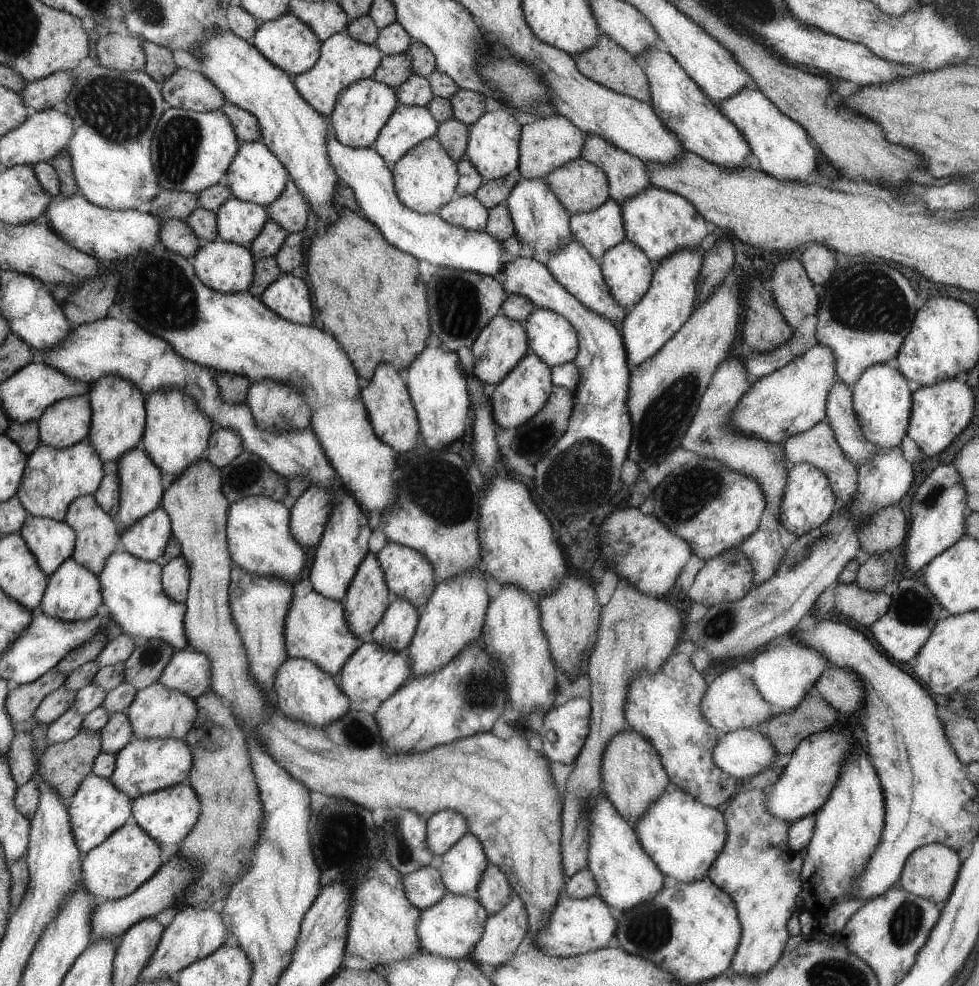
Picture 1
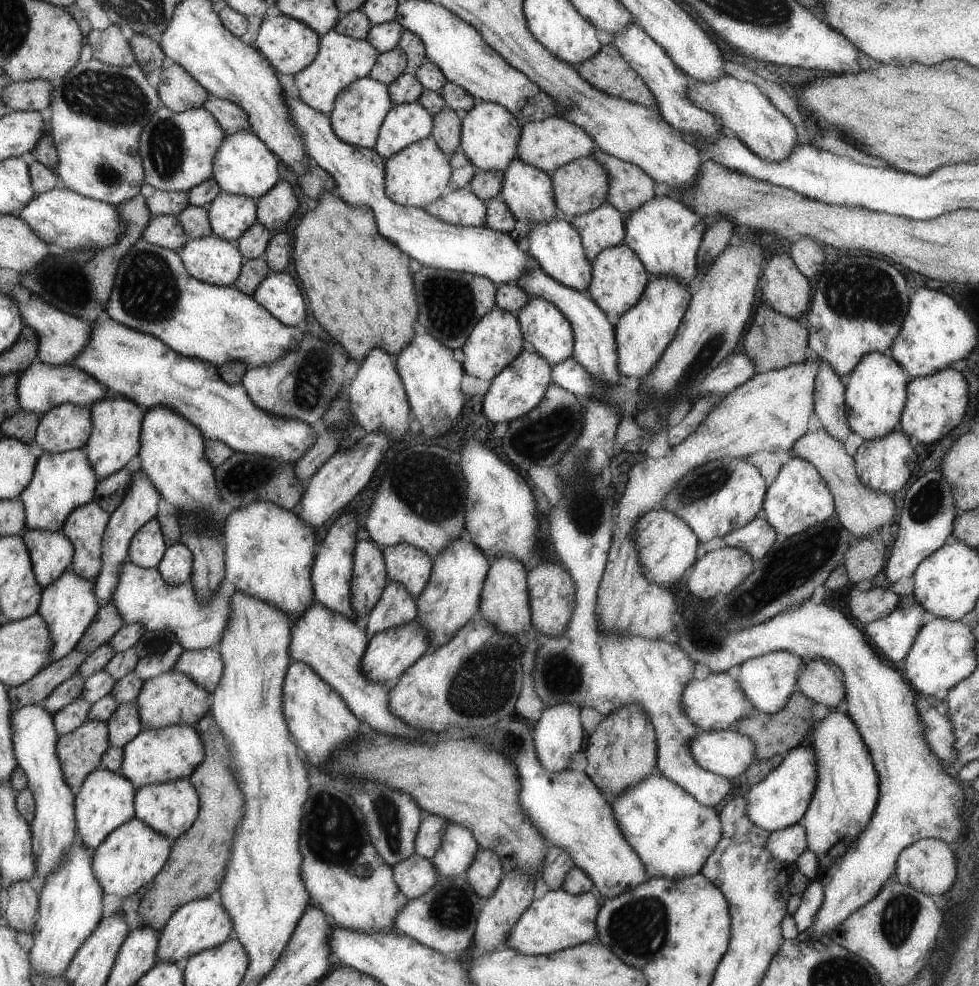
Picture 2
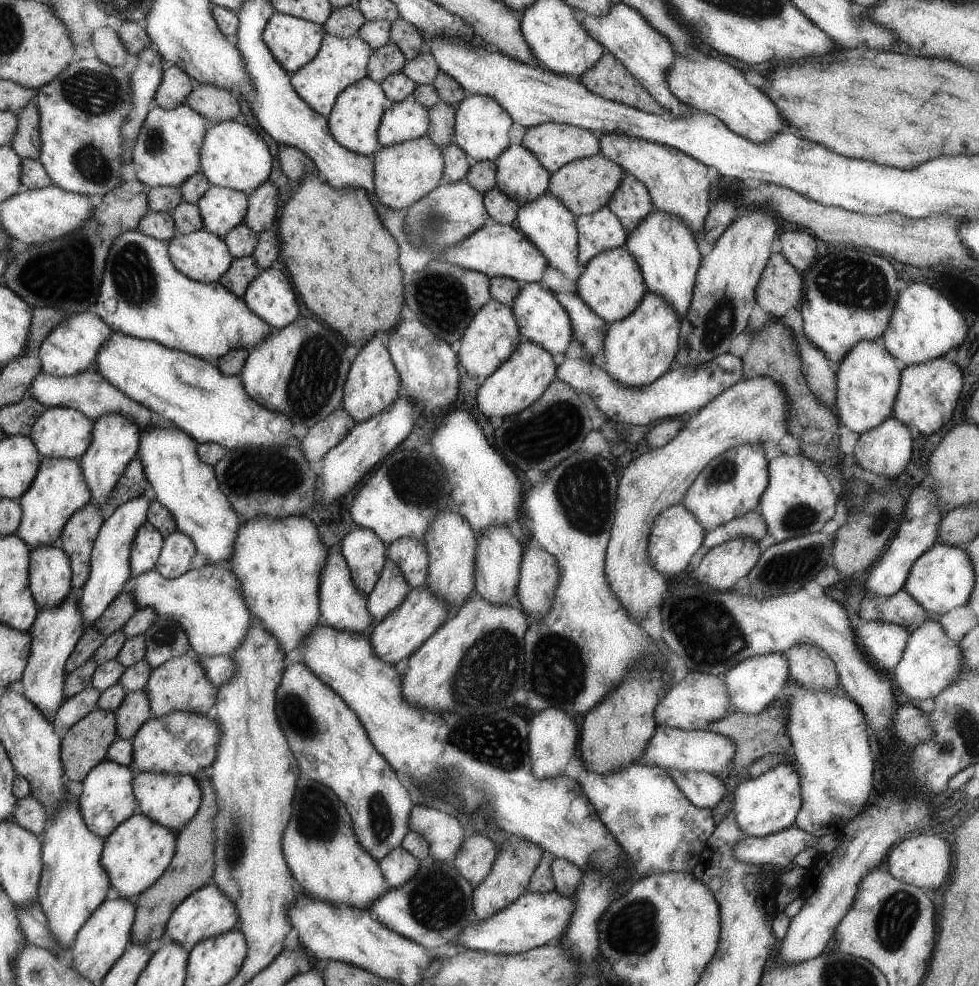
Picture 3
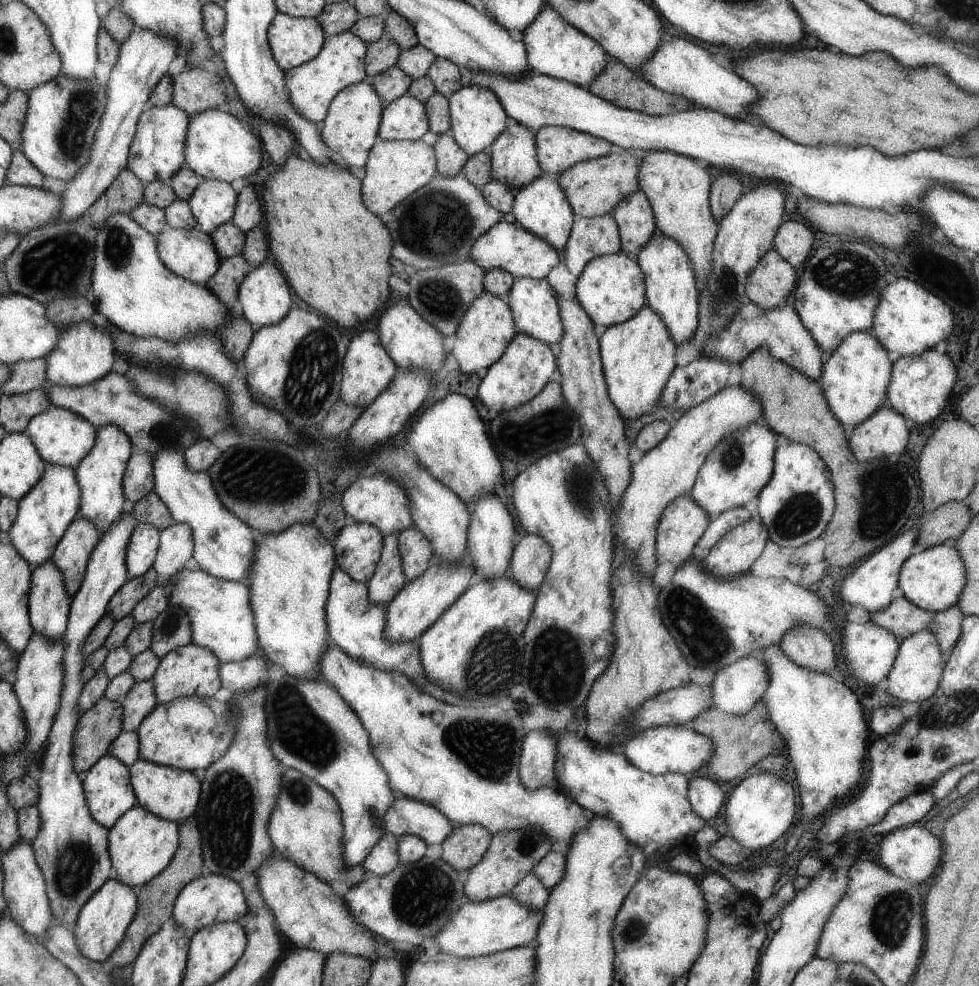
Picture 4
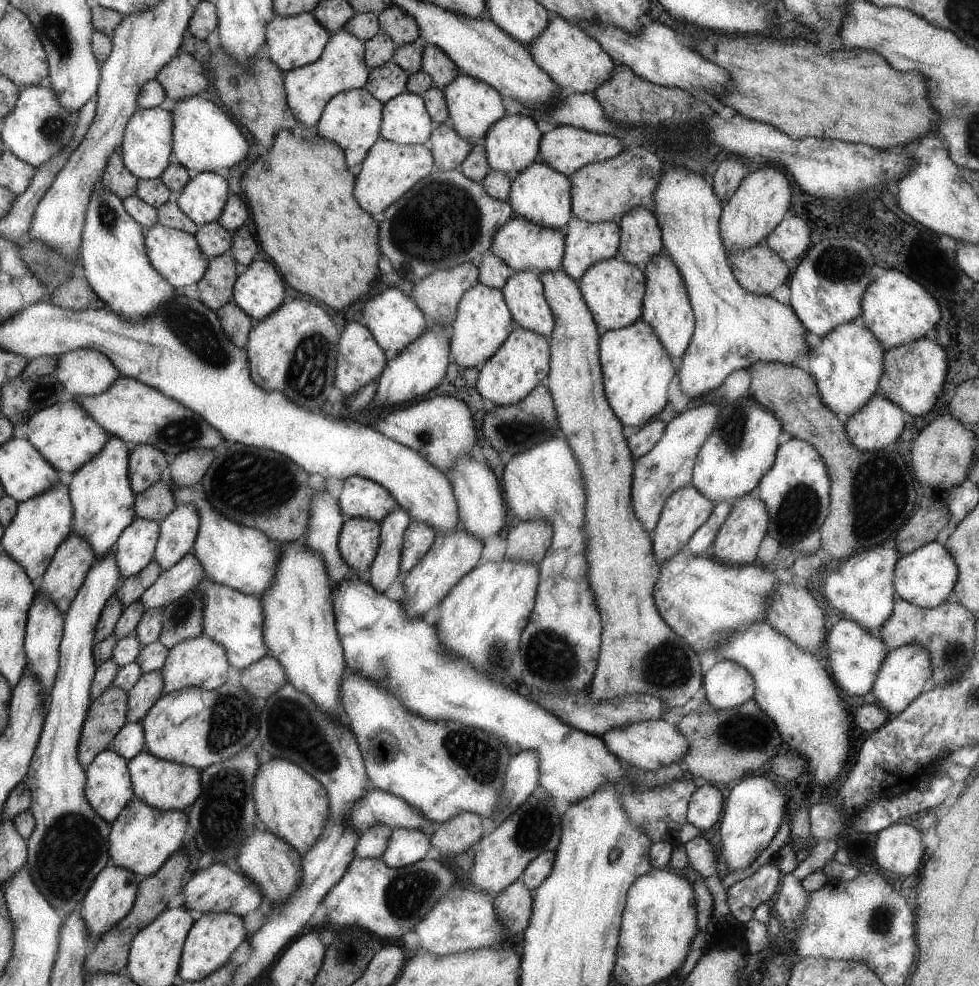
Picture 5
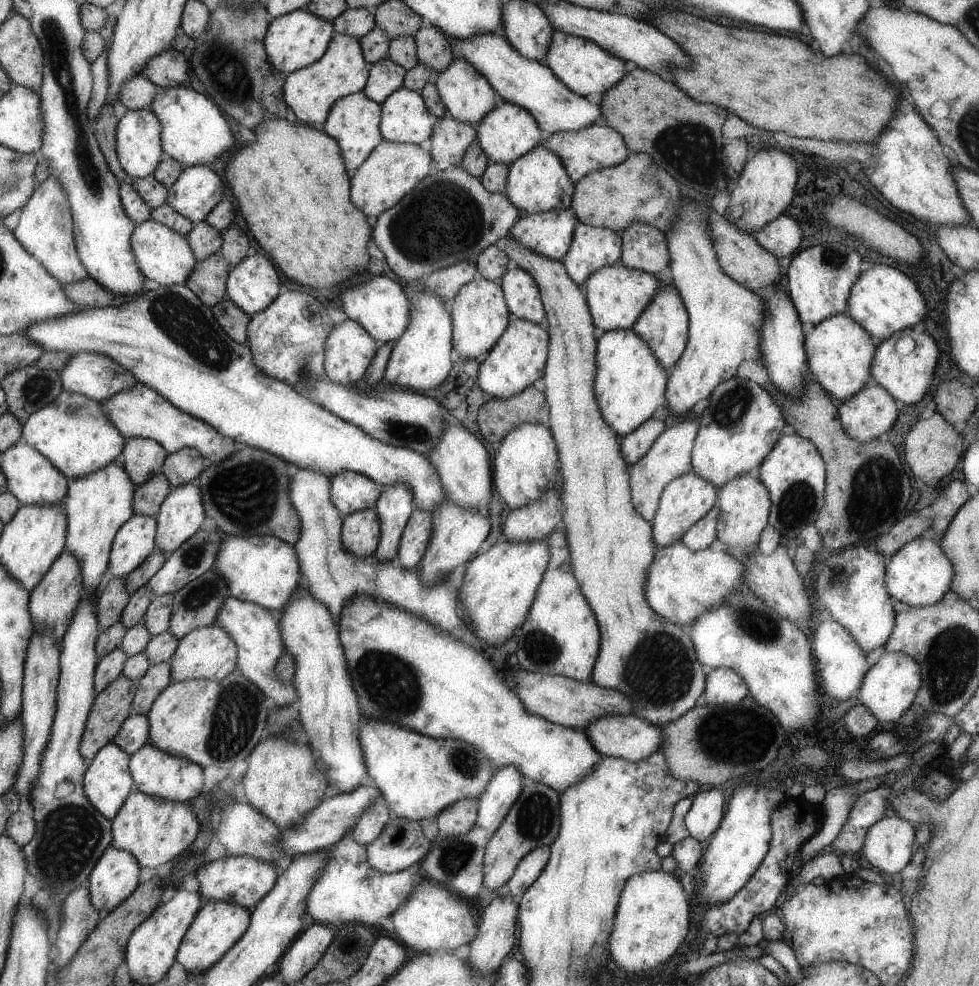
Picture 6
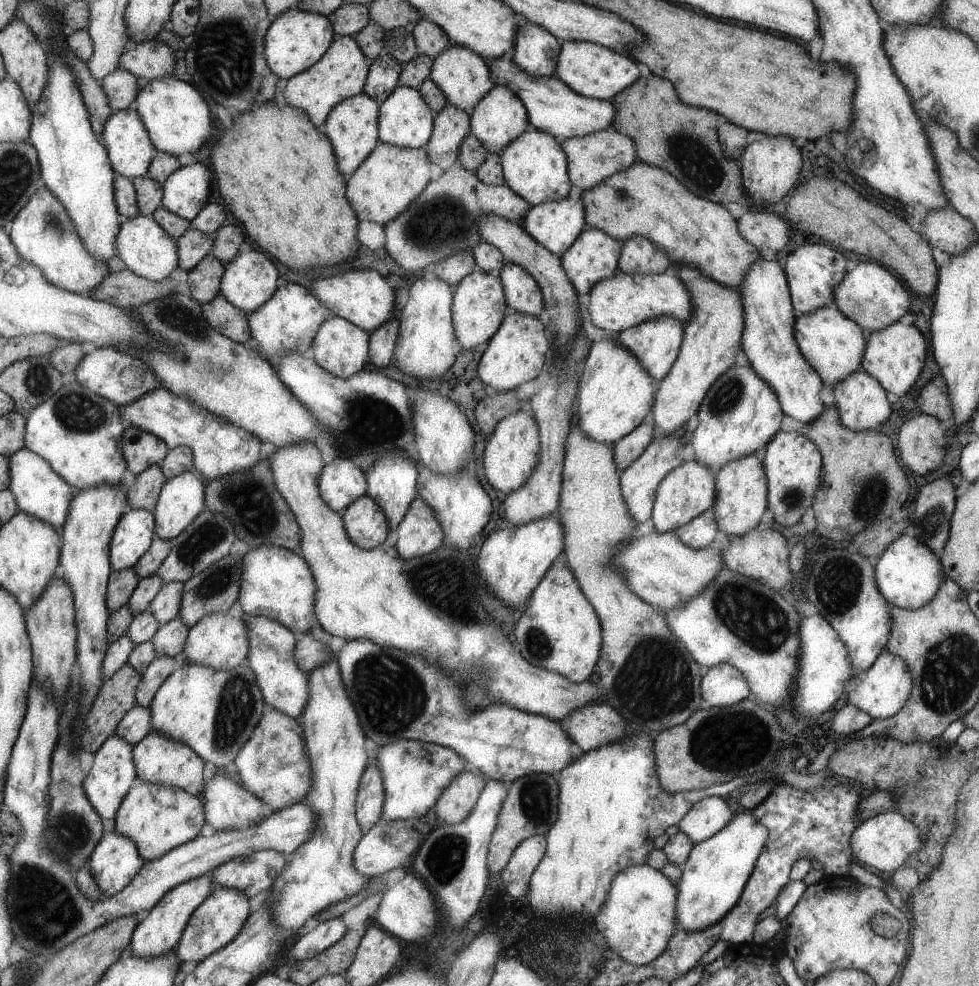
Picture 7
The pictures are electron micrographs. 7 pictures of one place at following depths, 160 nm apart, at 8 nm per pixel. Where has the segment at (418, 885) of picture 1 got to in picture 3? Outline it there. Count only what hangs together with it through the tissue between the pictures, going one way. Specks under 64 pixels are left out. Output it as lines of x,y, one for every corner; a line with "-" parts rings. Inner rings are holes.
396,846
395,850
378,862
391,888
400,888
406,882
411,881
420,867
420,861
414,855
403,850
402,846

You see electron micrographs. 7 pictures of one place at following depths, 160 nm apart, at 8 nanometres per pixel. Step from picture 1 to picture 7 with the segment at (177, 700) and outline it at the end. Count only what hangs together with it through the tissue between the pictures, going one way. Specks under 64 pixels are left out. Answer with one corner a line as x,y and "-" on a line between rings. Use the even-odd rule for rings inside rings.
222,613
206,615
189,628
179,658
186,663
196,663
217,671
225,671
245,664
249,652
250,634
244,619
233,617
230,613

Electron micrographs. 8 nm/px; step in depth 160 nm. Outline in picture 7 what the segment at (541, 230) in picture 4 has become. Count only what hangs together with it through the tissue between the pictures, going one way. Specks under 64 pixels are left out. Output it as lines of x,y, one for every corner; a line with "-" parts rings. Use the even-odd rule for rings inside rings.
531,124
500,155
505,185
511,187
517,195
526,199
531,207
548,201
567,199
572,188
571,177
567,173
567,154
560,140
551,134
536,130

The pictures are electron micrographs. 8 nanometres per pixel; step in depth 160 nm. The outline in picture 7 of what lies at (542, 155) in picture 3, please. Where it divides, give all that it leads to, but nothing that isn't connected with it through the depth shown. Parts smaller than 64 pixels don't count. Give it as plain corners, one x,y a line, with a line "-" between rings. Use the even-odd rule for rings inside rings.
612,126
581,137
563,139
560,144
567,154
567,173
571,177
571,184
580,186
583,190
591,189
613,174
630,169
636,161
640,161
635,142

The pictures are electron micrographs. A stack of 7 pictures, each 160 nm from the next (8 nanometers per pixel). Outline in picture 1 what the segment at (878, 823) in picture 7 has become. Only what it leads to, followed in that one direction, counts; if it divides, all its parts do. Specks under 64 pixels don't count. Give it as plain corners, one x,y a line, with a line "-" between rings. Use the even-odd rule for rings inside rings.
933,843
922,846
908,856
897,886
906,890
906,892
910,892
910,894
928,898
935,904
946,903
958,877
961,868
960,860
962,859
963,856
958,856
956,851
944,846
944,844

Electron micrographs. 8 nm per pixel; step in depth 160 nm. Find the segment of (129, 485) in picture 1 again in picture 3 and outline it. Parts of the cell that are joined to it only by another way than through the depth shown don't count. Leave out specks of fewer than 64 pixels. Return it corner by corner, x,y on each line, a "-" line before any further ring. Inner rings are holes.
140,497
118,506
114,514
104,522
91,551
91,573
86,585
78,592
80,611
84,626
90,627
98,621
106,608
124,591
124,585
131,578
130,557
136,534
146,524
150,515
151,502

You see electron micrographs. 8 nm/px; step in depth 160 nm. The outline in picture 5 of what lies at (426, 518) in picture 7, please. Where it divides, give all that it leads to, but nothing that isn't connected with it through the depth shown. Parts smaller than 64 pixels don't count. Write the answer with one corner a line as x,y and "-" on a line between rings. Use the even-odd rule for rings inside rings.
411,521
403,538
403,572
410,572
430,552
435,542
435,530
430,525

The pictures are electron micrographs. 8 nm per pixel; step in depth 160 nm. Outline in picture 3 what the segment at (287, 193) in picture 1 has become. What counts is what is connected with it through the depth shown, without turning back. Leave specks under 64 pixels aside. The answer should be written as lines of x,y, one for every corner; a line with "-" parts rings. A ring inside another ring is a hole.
264,182
264,185
248,194
247,200
250,208
245,222
260,235
276,222
276,186
272,182

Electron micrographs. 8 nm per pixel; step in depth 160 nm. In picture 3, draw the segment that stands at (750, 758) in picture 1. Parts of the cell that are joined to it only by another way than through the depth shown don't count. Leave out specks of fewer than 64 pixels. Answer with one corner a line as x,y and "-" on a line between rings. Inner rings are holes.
657,726
654,736
642,750
642,758
655,767
683,772
703,771
710,774
728,775
734,765
735,743
727,736
711,731
683,730
670,726

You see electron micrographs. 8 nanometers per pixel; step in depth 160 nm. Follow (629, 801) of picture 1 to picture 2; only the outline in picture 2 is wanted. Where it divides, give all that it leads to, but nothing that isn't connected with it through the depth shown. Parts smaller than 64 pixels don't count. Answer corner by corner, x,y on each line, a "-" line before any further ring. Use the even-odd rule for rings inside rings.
625,706
615,713
610,713
589,735
589,744
585,750
588,765
584,772
609,801
654,774
654,769
658,767
655,727
647,712
640,707

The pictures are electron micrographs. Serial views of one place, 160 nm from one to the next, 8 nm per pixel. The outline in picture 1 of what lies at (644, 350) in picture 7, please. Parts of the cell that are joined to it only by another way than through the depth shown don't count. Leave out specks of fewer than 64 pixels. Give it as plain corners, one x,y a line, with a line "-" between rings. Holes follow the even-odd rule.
650,187
620,204
626,241
635,243
653,263
666,261
682,250
700,250
708,234
708,224
686,198
671,191

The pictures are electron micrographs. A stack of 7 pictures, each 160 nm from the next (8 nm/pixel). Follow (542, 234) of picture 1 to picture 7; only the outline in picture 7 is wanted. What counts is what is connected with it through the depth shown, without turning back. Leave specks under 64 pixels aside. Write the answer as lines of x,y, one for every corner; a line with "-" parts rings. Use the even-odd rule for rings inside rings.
498,84
480,99
471,113
472,134
487,147
488,152
504,150
509,142
524,134
530,125
527,109
522,99
511,88

